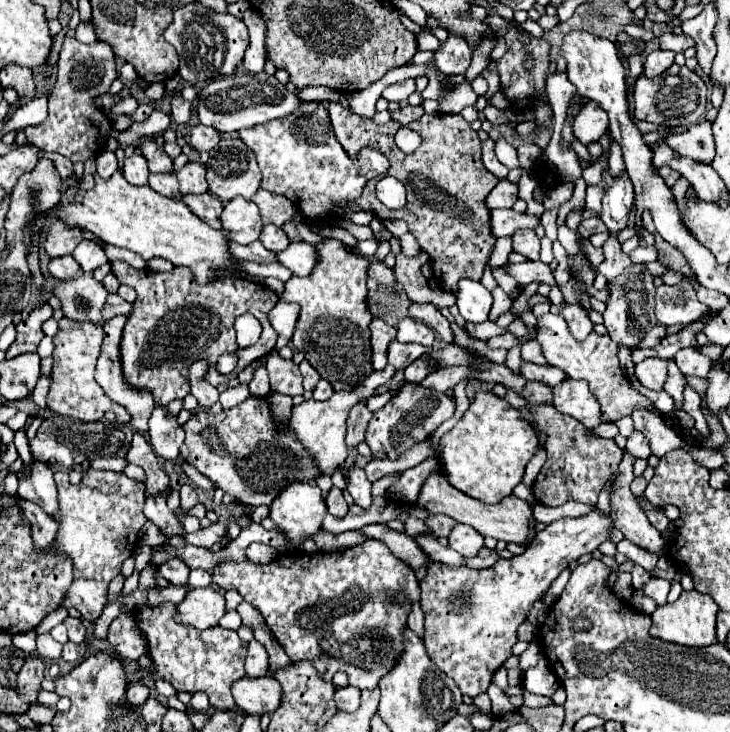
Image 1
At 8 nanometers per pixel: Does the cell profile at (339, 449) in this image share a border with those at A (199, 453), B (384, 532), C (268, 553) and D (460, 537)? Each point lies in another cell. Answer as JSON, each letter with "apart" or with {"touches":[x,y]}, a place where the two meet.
{"A":{"touches":[306,447]},"B":"apart","C":"apart","D":"apart"}

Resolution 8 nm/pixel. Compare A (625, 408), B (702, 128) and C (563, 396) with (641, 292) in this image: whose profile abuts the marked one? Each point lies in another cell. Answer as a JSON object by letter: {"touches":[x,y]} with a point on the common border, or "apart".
{"A":{"touches":[612,339]},"B":"apart","C":"apart"}

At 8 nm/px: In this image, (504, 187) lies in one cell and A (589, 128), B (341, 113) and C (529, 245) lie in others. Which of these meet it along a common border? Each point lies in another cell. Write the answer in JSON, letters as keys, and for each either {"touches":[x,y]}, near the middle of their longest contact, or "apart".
{"A":"apart","B":{"touches":[489,194]},"C":"apart"}

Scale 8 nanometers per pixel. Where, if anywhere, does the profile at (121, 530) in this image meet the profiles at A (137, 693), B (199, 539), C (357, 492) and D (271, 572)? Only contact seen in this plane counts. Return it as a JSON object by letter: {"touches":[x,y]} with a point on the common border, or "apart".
{"A":"apart","B":"apart","C":"apart","D":"apart"}

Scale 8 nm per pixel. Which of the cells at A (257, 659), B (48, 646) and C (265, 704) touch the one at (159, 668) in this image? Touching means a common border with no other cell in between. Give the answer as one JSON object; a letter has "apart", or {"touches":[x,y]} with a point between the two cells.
{"A":{"touches":[244,659]},"B":"apart","C":{"touches":[231,689]}}

